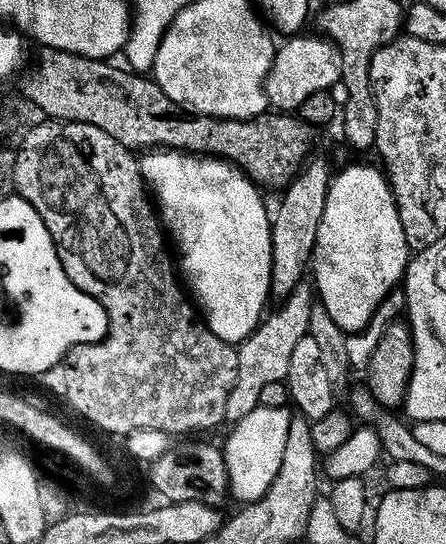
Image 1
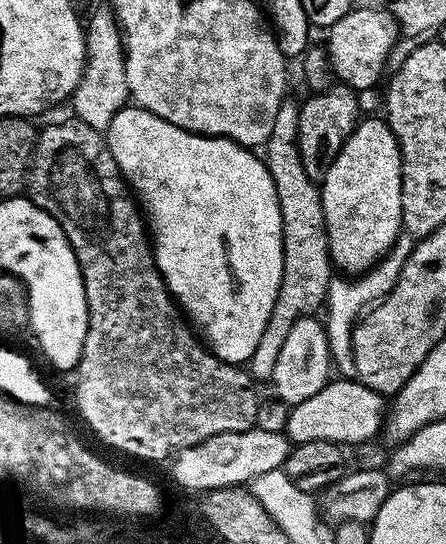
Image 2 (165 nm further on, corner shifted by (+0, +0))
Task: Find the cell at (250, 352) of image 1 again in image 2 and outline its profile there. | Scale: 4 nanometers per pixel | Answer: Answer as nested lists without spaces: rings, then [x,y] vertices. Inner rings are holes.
[[[286,98],[282,106],[278,106],[270,138],[262,148],[262,159],[270,170],[270,178],[274,178],[274,190],[280,203],[284,231],[284,265],[278,298],[274,302],[274,310],[270,310],[270,322],[266,322],[266,330],[258,341],[258,346],[254,346],[254,354],[246,365],[253,380],[257,382],[271,381],[274,366],[278,363],[278,353],[282,351],[294,322],[298,322],[298,318],[316,316],[325,307],[328,287],[334,279],[334,265],[332,255],[328,253],[328,232],[324,221],[324,207],[320,201],[320,188],[317,181],[306,174],[306,169],[302,166],[302,154],[298,150],[299,113],[300,104],[292,101],[292,98]]]

